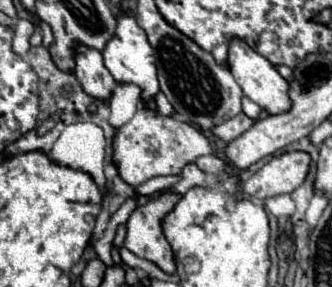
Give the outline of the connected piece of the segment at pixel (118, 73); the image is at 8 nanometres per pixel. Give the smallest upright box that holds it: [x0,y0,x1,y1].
[103,16,159,106]

